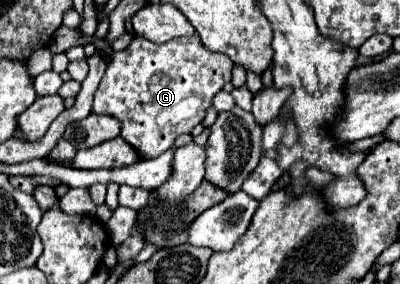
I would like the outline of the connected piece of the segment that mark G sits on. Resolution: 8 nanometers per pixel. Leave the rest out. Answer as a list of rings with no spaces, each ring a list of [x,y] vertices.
[[[198,35],[172,39],[162,45],[136,37],[126,51],[112,53],[108,57],[108,65],[110,67],[106,69],[104,79],[100,81],[98,91],[94,95],[92,113],[98,115],[104,113],[120,119],[122,123],[120,137],[124,137],[144,159],[158,157],[160,153],[164,153],[174,145],[178,135],[190,133],[198,123],[202,123],[206,109],[212,105],[212,97],[224,87],[226,81],[232,79],[232,67],[234,67],[228,55],[212,53],[210,49],[204,49]]]

